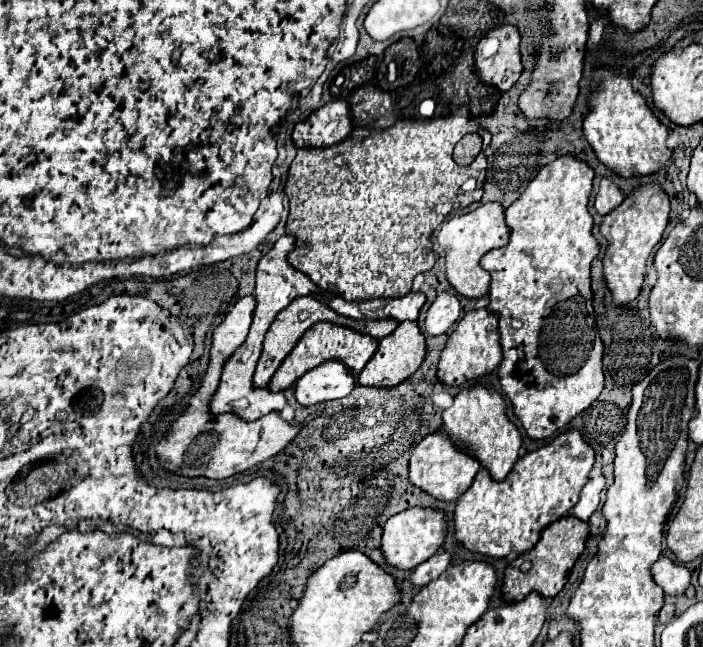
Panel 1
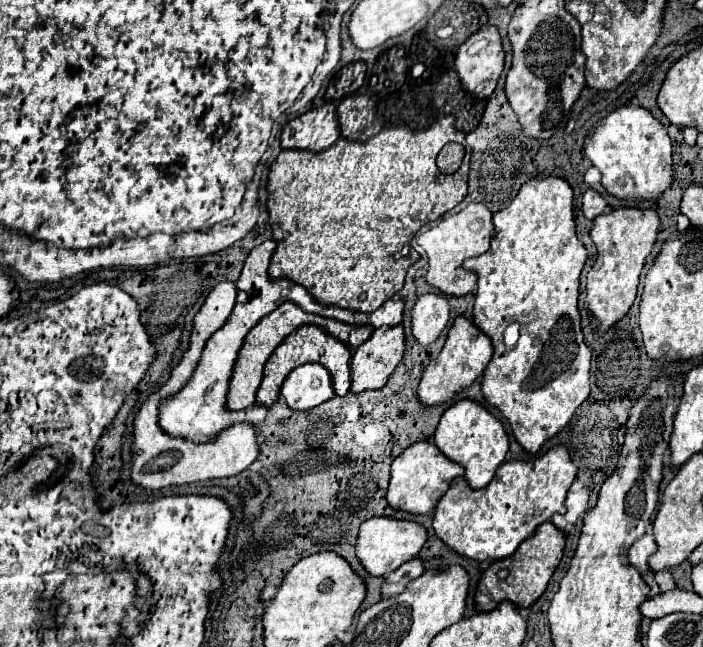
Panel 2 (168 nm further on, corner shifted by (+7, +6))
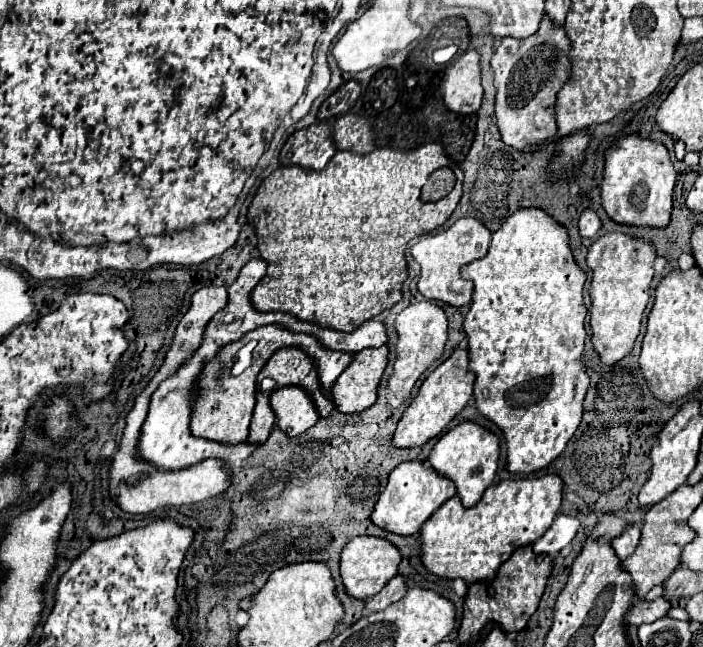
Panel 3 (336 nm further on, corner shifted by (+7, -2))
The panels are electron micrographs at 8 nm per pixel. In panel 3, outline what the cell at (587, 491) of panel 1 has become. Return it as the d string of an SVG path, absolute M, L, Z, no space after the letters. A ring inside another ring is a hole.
M557 515L553 525L547 529L547 533L537 539L531 549L533 553L545 553L545 555L555 555L561 549L565 549L571 539L575 537L579 529L579 519L573 515Z

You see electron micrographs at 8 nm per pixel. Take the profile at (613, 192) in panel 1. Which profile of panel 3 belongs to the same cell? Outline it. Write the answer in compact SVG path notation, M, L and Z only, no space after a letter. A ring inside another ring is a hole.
M591 209L583 211L583 215L579 217L579 223L577 225L579 225L579 235L581 237L587 237L587 239L591 239L601 229L601 221L599 221L597 213L591 211Z

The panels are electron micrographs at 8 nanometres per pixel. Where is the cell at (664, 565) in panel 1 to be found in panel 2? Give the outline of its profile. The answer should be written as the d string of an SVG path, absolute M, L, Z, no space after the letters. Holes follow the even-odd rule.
M649 527L649 531L645 533L645 537L641 537L639 541L635 541L629 549L629 563L633 567L637 567L641 573L651 573L649 567L649 557L657 551L657 543L655 543L655 535Z

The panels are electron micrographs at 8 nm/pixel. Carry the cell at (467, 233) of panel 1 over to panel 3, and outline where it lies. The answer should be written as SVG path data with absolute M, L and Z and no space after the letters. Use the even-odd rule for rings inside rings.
M463 217L441 233L421 237L417 243L411 245L411 255L421 267L421 275L419 275L419 283L417 283L419 293L427 299L443 301L453 307L469 305L471 293L473 293L473 283L463 279L459 269L475 259L485 257L489 243L491 243L491 233L485 229L485 225L481 225L473 217Z

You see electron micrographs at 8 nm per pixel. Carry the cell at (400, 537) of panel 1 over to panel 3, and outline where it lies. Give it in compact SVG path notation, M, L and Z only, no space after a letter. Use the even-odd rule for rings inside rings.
M353 537L341 551L341 579L349 597L353 599L369 599L381 591L381 587L397 575L397 567L401 563L399 551L387 541L379 537Z

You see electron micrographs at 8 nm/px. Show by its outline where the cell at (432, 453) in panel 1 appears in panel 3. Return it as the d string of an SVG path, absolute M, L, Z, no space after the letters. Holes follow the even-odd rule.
M407 461L397 465L393 473L389 475L387 487L381 493L379 501L375 503L373 515L369 517L377 527L397 533L397 535L413 535L421 529L421 525L435 513L439 505L443 505L447 499L455 495L455 487L449 479L437 475L427 463L423 461Z

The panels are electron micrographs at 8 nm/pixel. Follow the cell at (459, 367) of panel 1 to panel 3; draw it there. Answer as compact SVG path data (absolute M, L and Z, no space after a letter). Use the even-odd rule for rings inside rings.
M457 347L445 363L441 363L435 371L427 375L427 379L419 387L417 399L413 399L413 403L405 409L403 417L397 423L393 435L393 445L397 449L425 445L429 439L443 433L445 427L455 419L455 415L467 405L467 401L473 397L473 383L475 383L473 373L467 371L467 365L469 365L467 349Z

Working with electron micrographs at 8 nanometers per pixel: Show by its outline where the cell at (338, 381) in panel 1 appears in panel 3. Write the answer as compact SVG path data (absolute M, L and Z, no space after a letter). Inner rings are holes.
M281 387L271 393L271 409L277 417L277 427L287 437L297 437L317 423L317 409L311 397L297 387Z

